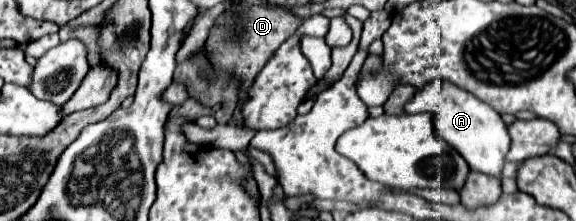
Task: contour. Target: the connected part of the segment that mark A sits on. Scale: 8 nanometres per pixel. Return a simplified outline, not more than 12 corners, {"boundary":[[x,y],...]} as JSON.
{"boundary":[[441,80],[437,134],[499,178],[511,144],[489,104]]}

